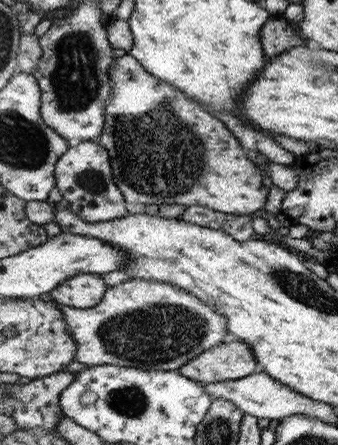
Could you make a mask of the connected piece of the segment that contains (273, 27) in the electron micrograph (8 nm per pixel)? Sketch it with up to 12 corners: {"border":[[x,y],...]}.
{"border":[[285,18],[265,22],[260,38],[272,58],[306,44]]}

